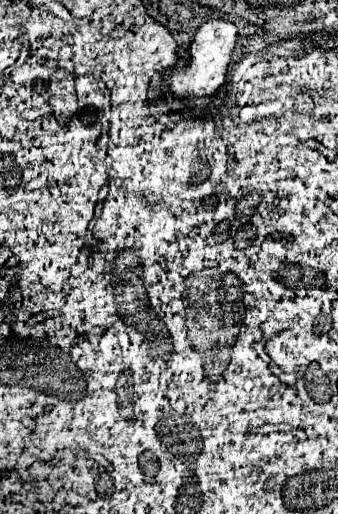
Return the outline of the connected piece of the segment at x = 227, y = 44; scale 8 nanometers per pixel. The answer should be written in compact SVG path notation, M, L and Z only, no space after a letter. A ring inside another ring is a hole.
M211 19L207 23L203 23L195 37L193 43L189 47L189 63L185 71L173 71L171 75L171 83L169 83L169 95L181 99L181 101L189 101L193 97L213 97L219 87L225 83L227 77L227 67L231 63L231 53L235 49L235 41L237 41L237 27L225 19Z

